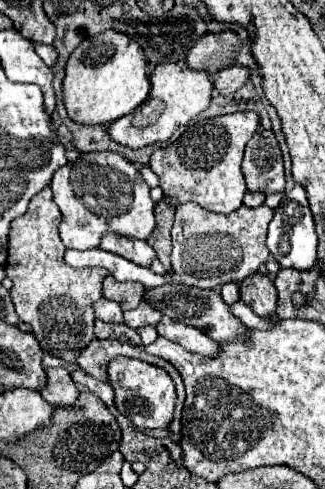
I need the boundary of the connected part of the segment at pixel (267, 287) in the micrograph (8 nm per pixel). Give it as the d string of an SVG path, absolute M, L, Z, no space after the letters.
M256 272L254 276L248 276L240 284L240 298L258 316L274 316L274 312L276 312L276 302L278 302L276 288L266 274Z

